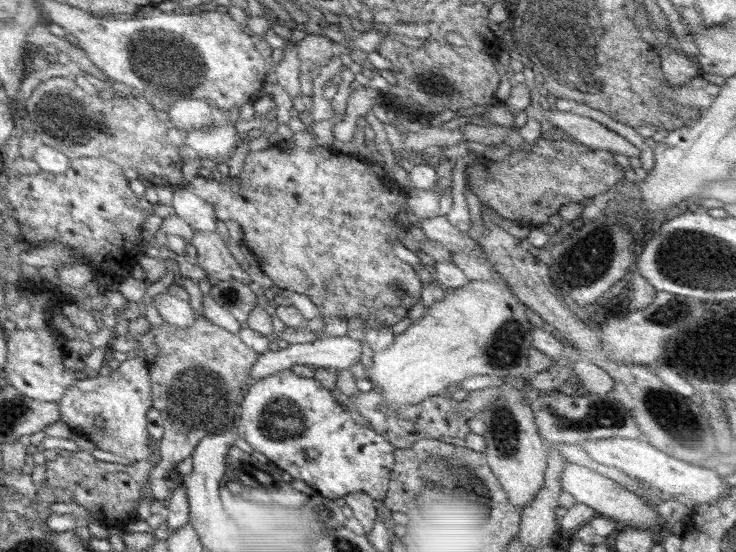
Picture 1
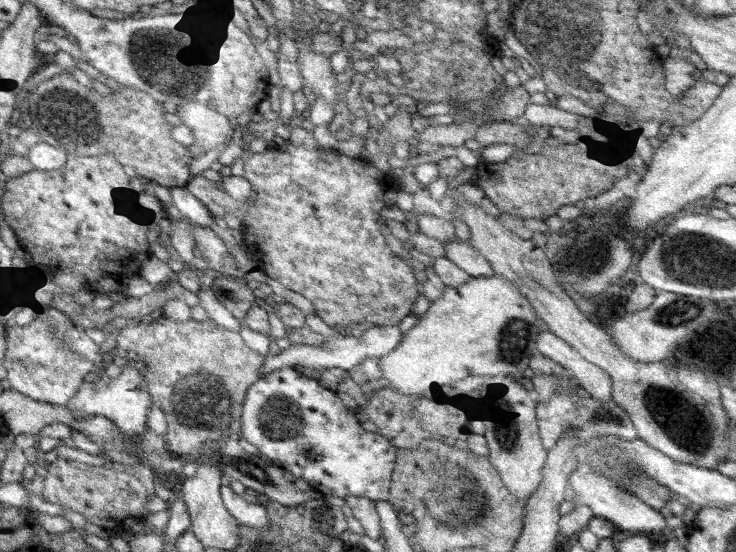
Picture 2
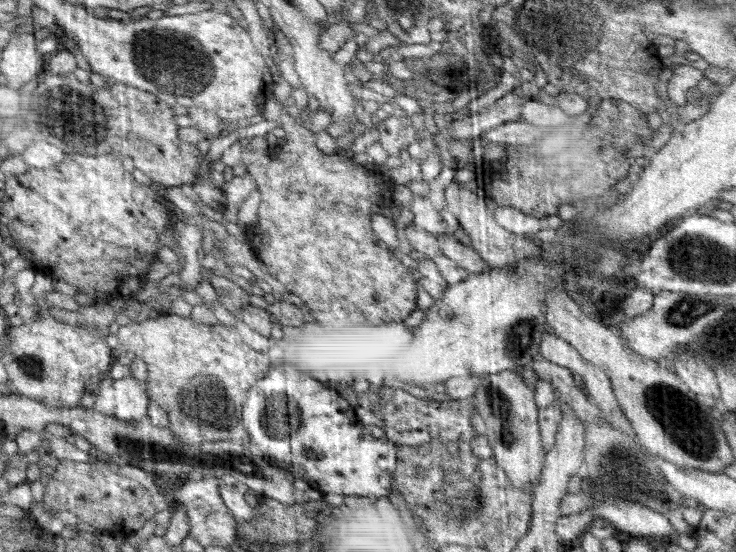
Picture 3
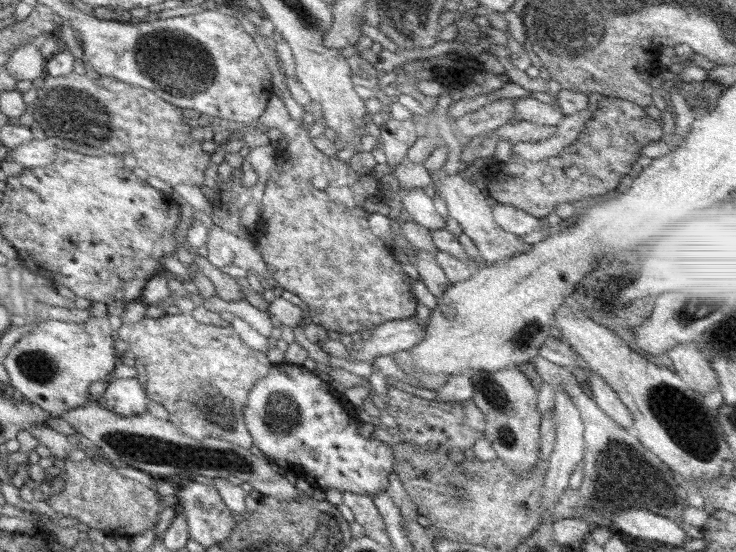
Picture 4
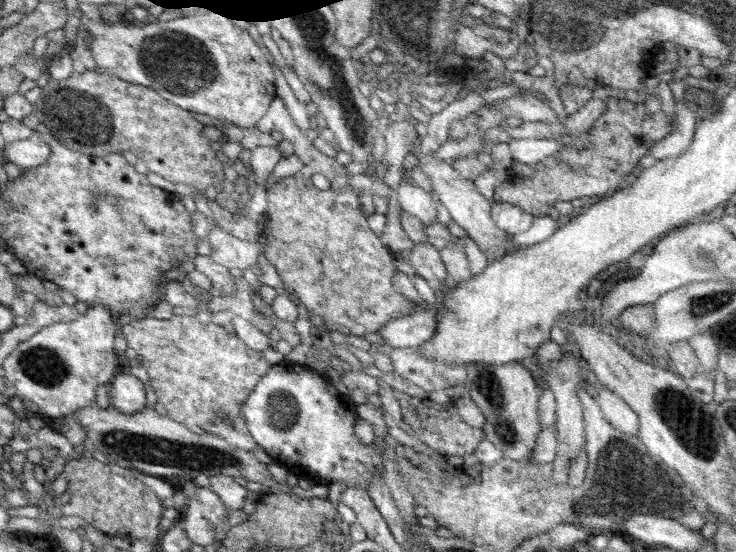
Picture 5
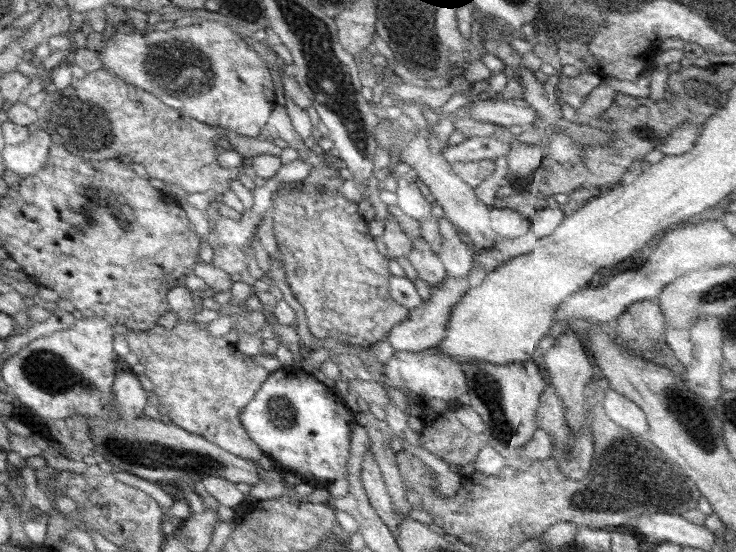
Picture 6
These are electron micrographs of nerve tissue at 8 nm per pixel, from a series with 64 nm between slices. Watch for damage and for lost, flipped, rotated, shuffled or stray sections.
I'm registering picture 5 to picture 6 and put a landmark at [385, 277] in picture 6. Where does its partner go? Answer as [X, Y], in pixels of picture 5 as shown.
[386, 271]

